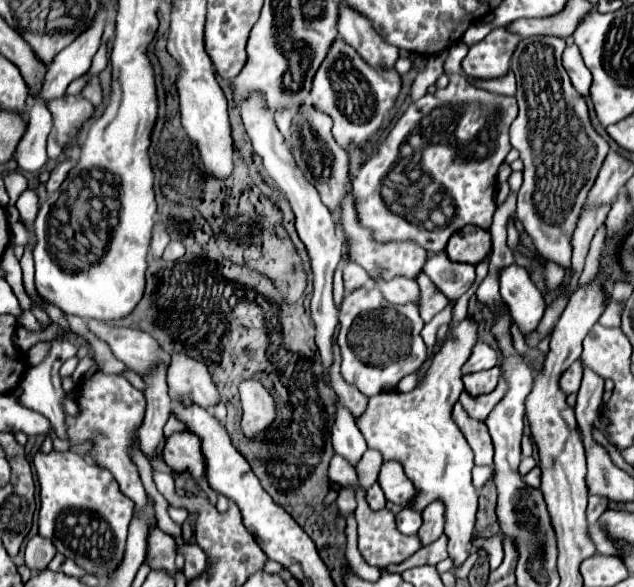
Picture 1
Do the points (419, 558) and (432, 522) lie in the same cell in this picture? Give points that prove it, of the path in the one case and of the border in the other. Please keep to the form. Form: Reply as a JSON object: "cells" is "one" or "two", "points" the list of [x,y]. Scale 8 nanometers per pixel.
{"cells":"two","points":[[422,546],[431,545],[432,543],[435,543],[439,539],[439,537],[441,537],[441,535],[444,533]]}

